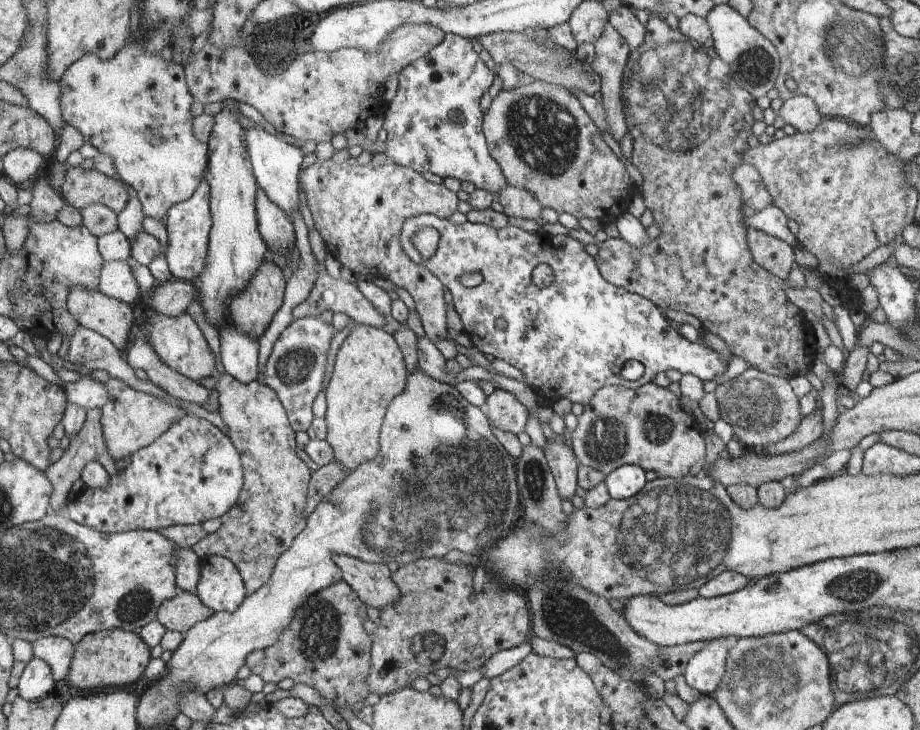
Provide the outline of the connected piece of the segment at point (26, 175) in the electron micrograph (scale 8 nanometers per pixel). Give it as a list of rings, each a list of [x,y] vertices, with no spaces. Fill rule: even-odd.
[[[16,148],[3,156],[4,175],[8,175],[16,186],[31,183],[44,165],[44,156],[32,148]]]

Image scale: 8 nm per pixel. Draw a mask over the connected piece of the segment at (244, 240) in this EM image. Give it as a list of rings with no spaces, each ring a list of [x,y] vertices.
[[[222,100],[223,108],[214,117],[214,128],[206,142],[209,148],[209,166],[204,178],[210,186],[209,209],[212,213],[212,234],[209,236],[209,254],[205,270],[192,282],[198,288],[198,300],[204,316],[212,326],[223,325],[224,312],[230,298],[240,294],[261,268],[266,244],[258,232],[256,220],[256,180],[250,166],[249,149],[246,148],[246,129],[239,122],[242,114],[239,101]]]

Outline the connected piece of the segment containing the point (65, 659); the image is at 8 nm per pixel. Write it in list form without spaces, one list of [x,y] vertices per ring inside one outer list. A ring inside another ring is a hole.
[[[47,636],[37,639],[33,643],[33,656],[46,660],[53,669],[55,681],[62,680],[66,672],[70,672],[70,664],[73,663],[74,646],[70,640],[60,636]]]

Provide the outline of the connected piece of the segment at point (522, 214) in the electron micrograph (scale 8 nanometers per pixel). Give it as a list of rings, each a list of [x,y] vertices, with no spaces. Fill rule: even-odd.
[[[507,183],[496,197],[504,206],[503,212],[508,218],[524,218],[537,222],[541,219],[543,209],[541,201],[538,201],[533,193],[526,192],[523,188],[516,188]]]

